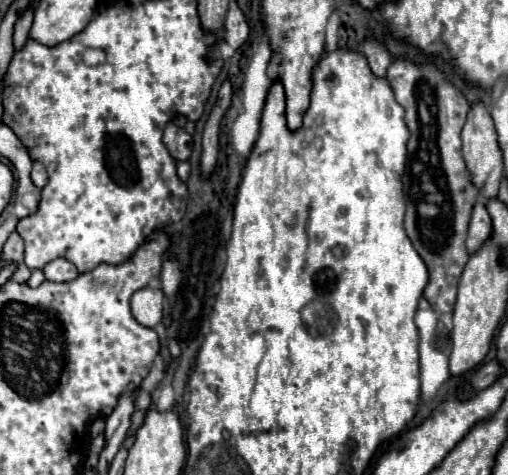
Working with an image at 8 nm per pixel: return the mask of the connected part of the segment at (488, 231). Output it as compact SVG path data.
M478 201L472 209L472 219L468 227L468 239L466 239L468 253L474 253L490 235L492 235L492 219L486 207L482 207L482 203Z

